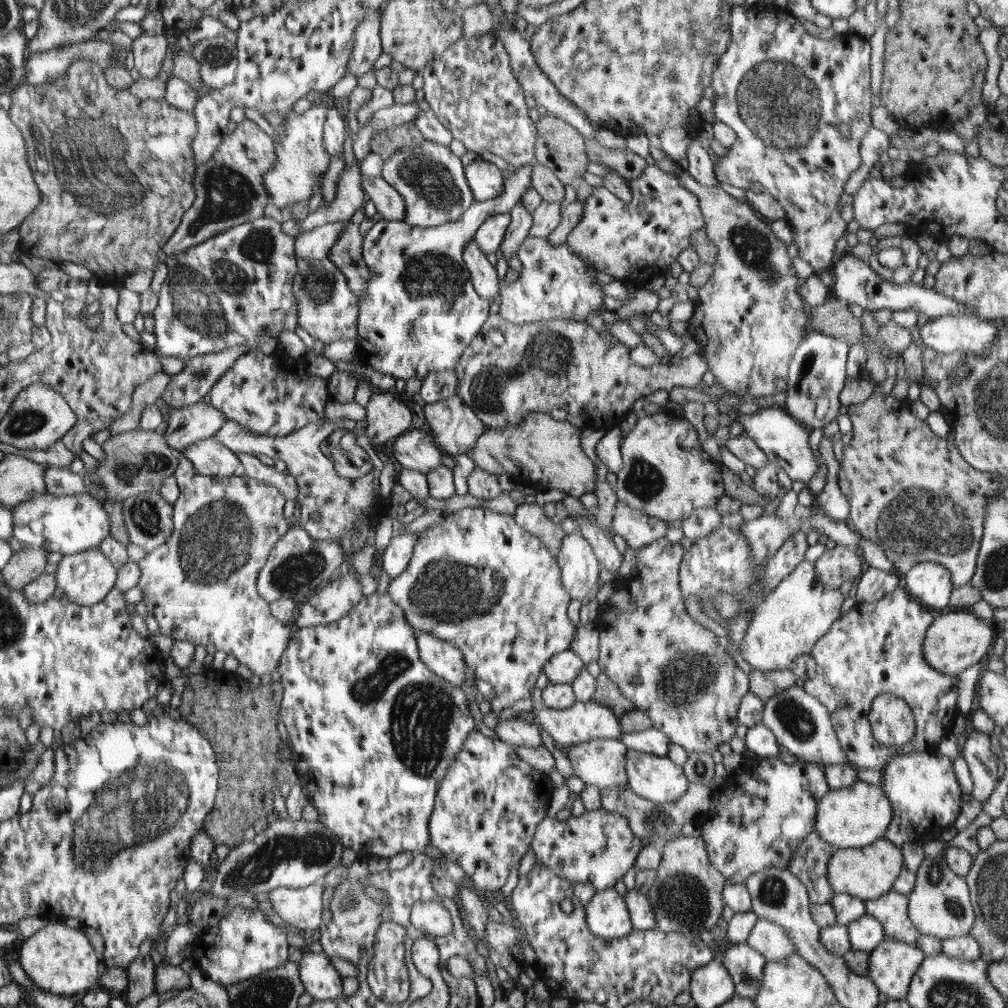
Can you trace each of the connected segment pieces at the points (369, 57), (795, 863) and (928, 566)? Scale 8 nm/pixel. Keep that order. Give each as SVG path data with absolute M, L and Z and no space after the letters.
M381 9L365 14L355 28L352 50L346 66L347 75L352 74L354 79L373 71L374 62L383 52L380 38Z
M813 831L793 852L788 870L806 886L812 903L830 903L836 893L828 880L827 869L834 851L831 844Z
M934 562L916 564L901 576L901 583L919 603L934 609L945 608L954 590L949 570Z

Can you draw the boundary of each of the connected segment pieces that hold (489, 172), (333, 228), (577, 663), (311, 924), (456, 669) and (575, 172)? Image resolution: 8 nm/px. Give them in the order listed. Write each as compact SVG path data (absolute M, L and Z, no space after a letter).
M478 156L467 166L467 179L478 202L500 196L505 189L503 174L496 165Z
M346 222L324 224L295 237L295 256L298 259L323 259L329 256L331 246L336 244Z
M572 649L563 653L555 654L550 661L544 665L544 674L548 677L550 685L571 684L575 678L581 676L586 667L580 656Z
M322 882L304 888L274 889L270 891L270 902L284 924L310 934L322 924L322 892Z
M415 631L422 660L440 678L460 688L467 677L466 659L463 651L451 642L432 637L430 633Z
M555 116L540 118L536 127L536 161L551 168L562 184L577 185L576 176L584 176L588 166L584 138L570 123Z

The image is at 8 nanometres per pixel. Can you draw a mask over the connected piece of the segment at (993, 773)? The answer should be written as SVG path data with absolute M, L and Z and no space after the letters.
M974 730L966 737L961 755L965 758L973 778L973 801L980 806L997 786L1002 764L992 752L988 732Z

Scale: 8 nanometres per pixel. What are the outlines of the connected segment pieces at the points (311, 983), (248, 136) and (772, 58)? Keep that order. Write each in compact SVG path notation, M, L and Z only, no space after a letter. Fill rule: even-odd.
M305 949L297 965L306 993L314 999L334 1000L343 996L342 977L334 969L327 953L313 953Z
M245 119L237 124L234 131L226 133L222 144L218 146L213 157L196 169L196 178L193 178L196 194L195 203L187 211L187 214L184 214L182 224L176 229L168 244L164 246L162 250L163 259L195 248L197 244L216 236L217 232L223 232L223 230L233 226L265 217L264 208L270 204L271 197L265 187L265 174L275 164L277 164L275 142L254 121Z
M740 3L737 6L733 6L731 10L731 23L730 23L730 30L731 30L731 43L728 45L728 48L726 49L726 52L720 57L720 60L718 61L718 66L716 66L716 69L714 69L714 72L712 72L712 83L711 86L714 89L715 96L712 100L712 118L714 118L714 123L722 122L724 125L730 126L732 130L736 132L736 141L735 144L730 146L728 149L728 153L722 158L720 158L720 165L717 165L715 167L715 173L717 176L717 179L719 180L719 186L721 182L726 182L728 184L732 184L732 186L736 186L736 188L742 188L744 190L747 190L749 188L750 182L758 182L758 184L762 184L764 188L767 189L767 192L769 192L776 200L779 202L779 204L782 206L784 211L786 212L786 220L793 232L793 240L796 241L796 244L799 248L799 255L803 260L807 262L808 265L810 265L812 268L816 270L816 273L819 273L823 270L831 270L833 261L832 257L834 256L834 248L836 248L836 242L840 240L840 237L844 234L844 231L847 228L847 223L842 219L841 216L841 207L838 205L840 203L840 196L845 192L844 186L846 186L846 181L848 178L850 178L850 174L852 172L856 172L856 169L858 166L861 165L861 157L859 152L859 145L862 141L862 137L866 135L866 132L870 131L870 126L872 125L871 122L871 101L873 97L873 93L871 92L871 70L870 70L870 41L866 38L863 38L860 36L860 34L833 34L831 33L829 35L829 39L820 39L816 36L812 36L812 34L809 34L806 29L804 29L804 26L798 19L791 14L791 12L787 9L787 7L779 7L778 5L771 5L768 6L768 4L758 3L750 6L747 3ZM840 124L848 124L848 128L850 128L850 137L842 137L842 131L840 131Z

